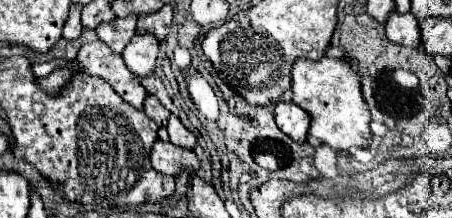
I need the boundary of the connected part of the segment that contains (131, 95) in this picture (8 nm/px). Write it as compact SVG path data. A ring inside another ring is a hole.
M101 40L83 44L77 54L77 61L81 70L72 71L73 73L105 76L105 80L115 88L115 92L119 92L123 100L127 100L135 108L143 106L143 100L147 96L145 88L141 86L139 78L125 66L123 58L115 54L107 44L103 44Z

